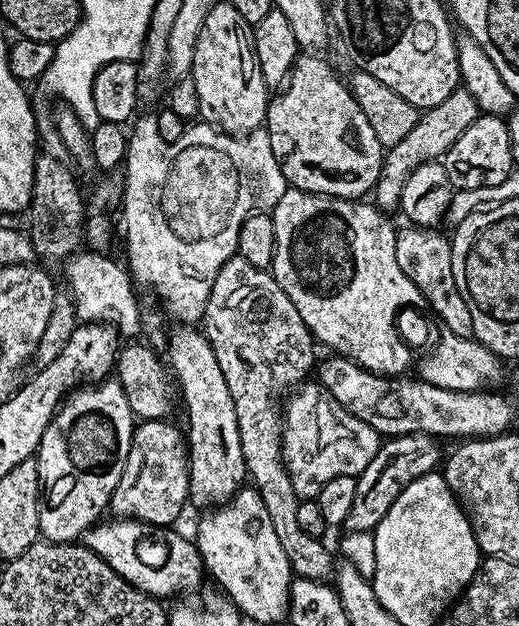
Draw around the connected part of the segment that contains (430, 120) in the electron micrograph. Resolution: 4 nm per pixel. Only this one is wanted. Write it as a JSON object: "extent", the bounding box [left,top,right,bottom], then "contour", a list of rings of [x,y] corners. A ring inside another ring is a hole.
{"extent":[371,89,482,213],"contour":[[[458,89],[451,93],[451,97],[446,97],[444,101],[439,101],[439,105],[422,110],[417,116],[417,124],[399,141],[399,145],[388,148],[384,152],[381,172],[377,178],[377,186],[371,192],[371,199],[382,211],[389,213],[400,204],[403,185],[407,185],[407,177],[419,165],[424,163],[438,162],[459,137],[463,137],[463,132],[467,130],[467,125],[471,125],[477,120],[477,116],[482,114],[481,106],[471,97],[471,93],[464,89]]]}

